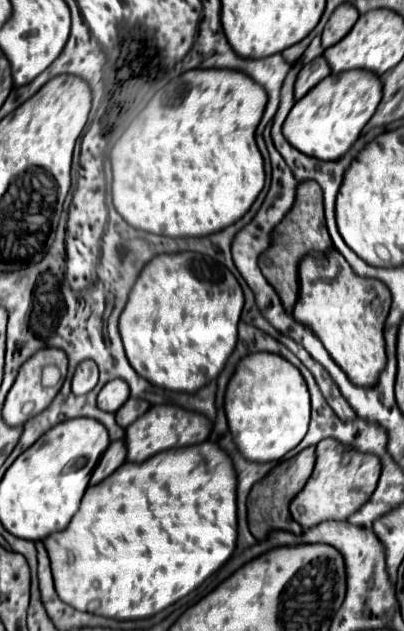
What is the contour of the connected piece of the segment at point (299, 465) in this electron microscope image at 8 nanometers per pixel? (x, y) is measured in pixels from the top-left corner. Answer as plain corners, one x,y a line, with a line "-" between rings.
307,447
299,455
279,461
259,483
253,485
249,499
247,499
247,513
249,513
249,529
257,541
265,539
269,531
273,529
285,529
285,531
301,535
303,529
299,527
299,523
291,519
289,501
303,489
313,467
315,467
315,447

